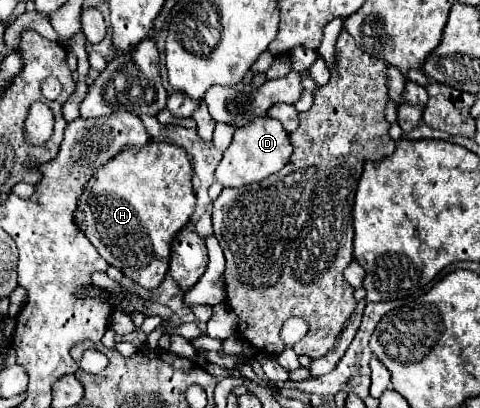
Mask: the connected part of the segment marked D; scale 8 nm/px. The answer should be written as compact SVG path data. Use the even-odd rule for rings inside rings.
M270 116L266 118L256 118L252 124L238 128L234 132L232 144L226 148L218 168L216 168L216 182L220 182L226 188L240 188L246 184L260 182L268 178L270 174L276 174L282 170L292 154L292 144L288 140L288 132L282 128L282 124Z

